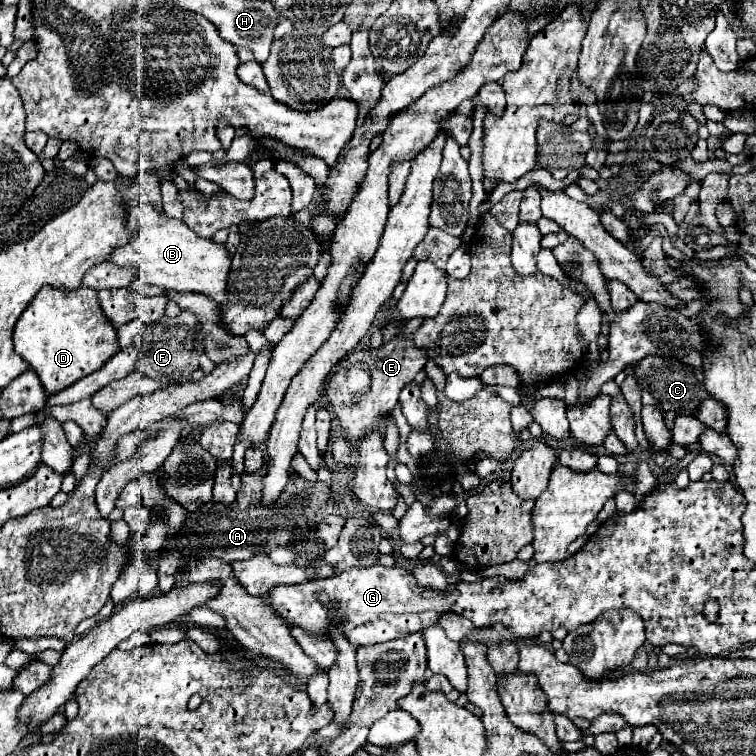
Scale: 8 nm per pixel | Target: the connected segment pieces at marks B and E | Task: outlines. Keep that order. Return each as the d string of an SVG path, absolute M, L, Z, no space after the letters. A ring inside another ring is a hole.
M149 205L133 207L127 223L135 231L135 237L125 247L117 249L109 261L121 267L135 265L149 285L159 285L169 291L173 289L201 293L221 305L227 303L227 277L231 269L231 255L223 243L199 237L183 221L157 213Z
M419 317L409 319L405 323L403 333L393 337L383 347L369 349L369 351L353 351L349 355L349 359L345 359L345 363L337 365L333 379L329 379L329 391L325 391L325 397L341 421L343 435L351 443L357 443L359 439L363 439L365 433L369 433L371 429L377 427L377 423L383 419L385 413L393 411L401 389L407 383L411 383L413 377L425 367L429 357L413 341L415 331L419 329L421 323L423 323L423 319L419 319ZM367 373L371 377L369 387L367 387Z

